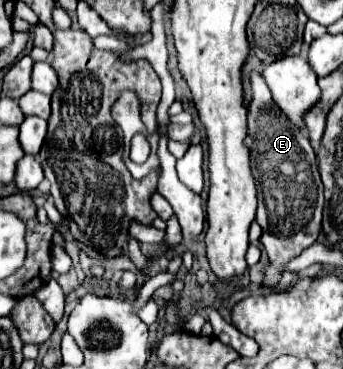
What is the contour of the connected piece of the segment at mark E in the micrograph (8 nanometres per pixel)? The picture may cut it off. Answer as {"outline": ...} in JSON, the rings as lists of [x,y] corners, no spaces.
{"outline":[[[252,73],[252,103],[248,113],[248,139],[252,173],[258,179],[258,213],[256,221],[262,227],[260,243],[270,257],[264,283],[268,287],[280,281],[282,265],[292,257],[300,255],[310,247],[320,233],[324,187],[320,181],[316,153],[308,137],[282,115],[278,105],[272,101],[270,89],[264,85],[260,73]]]}

